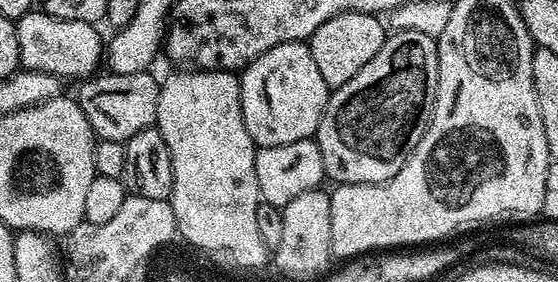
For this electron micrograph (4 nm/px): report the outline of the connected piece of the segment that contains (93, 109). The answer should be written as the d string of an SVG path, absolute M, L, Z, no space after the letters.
M107 71L106 76L95 74L83 79L76 93L80 110L84 110L84 118L88 118L88 126L92 126L98 140L125 142L132 134L140 134L140 130L153 128L156 124L156 106L158 105L159 81L150 77L149 71L140 74L116 74Z

